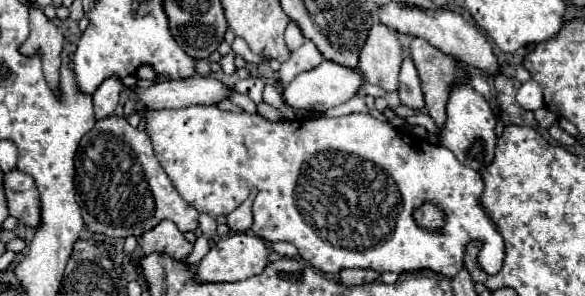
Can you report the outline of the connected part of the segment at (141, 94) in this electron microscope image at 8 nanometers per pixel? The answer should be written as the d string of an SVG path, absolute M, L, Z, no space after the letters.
M189 77L189 79L159 79L153 87L149 89L141 89L141 87L133 87L133 91L137 93L139 101L147 107L147 109L183 109L183 107L191 107L191 105L215 105L221 99L227 99L227 91L229 87L211 79L211 77Z

